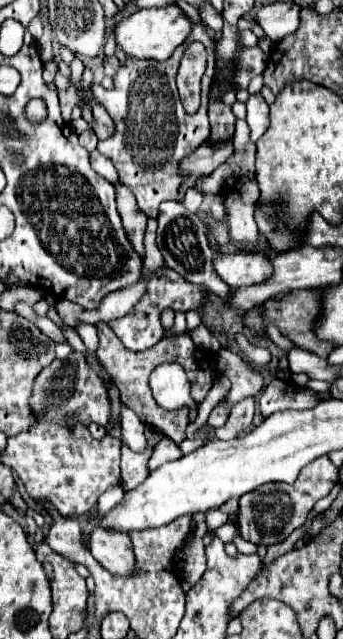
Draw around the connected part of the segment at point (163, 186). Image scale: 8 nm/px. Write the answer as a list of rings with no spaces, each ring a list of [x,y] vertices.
[[[182,44],[164,62],[134,58],[136,64],[130,64],[128,56],[114,74],[114,88],[94,88],[96,98],[104,104],[116,124],[114,134],[98,142],[98,150],[114,162],[120,182],[136,194],[138,206],[148,218],[158,216],[158,206],[164,200],[178,200],[178,190],[184,184],[180,160],[208,140],[208,94],[204,94],[200,110],[190,116],[184,112],[176,92],[174,76],[184,50],[186,46]]]

